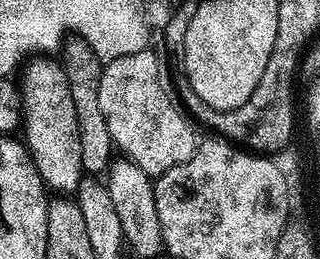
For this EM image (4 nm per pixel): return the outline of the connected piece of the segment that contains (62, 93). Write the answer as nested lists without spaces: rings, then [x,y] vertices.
[[[38,55],[35,61],[33,59],[27,60],[25,62],[24,68],[21,70],[22,73],[22,83],[20,82],[20,96],[21,96],[21,128],[26,128],[26,137],[24,136],[24,144],[30,151],[30,157],[34,161],[34,166],[38,169],[39,175],[42,176],[42,184],[46,186],[47,190],[55,191],[60,195],[70,195],[75,192],[78,188],[78,184],[82,182],[84,172],[81,165],[81,151],[80,151],[80,135],[77,133],[77,123],[76,123],[76,112],[72,105],[71,92],[68,87],[68,78],[65,75],[63,66],[59,64],[56,60],[49,61],[48,58],[42,57],[46,55]]]

